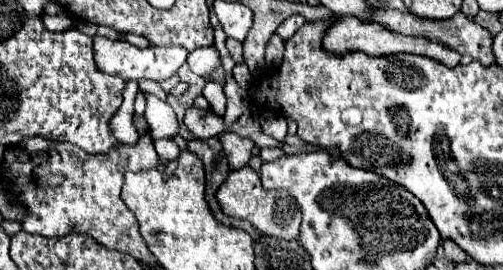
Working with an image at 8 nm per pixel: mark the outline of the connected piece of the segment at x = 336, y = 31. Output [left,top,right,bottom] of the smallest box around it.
[321,17,461,67]

